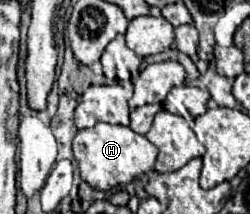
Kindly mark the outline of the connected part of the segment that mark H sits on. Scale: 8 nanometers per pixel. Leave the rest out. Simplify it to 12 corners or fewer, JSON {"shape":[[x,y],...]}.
{"shape":[[127,126],[79,130],[81,178],[99,192],[151,172],[157,146]]}

